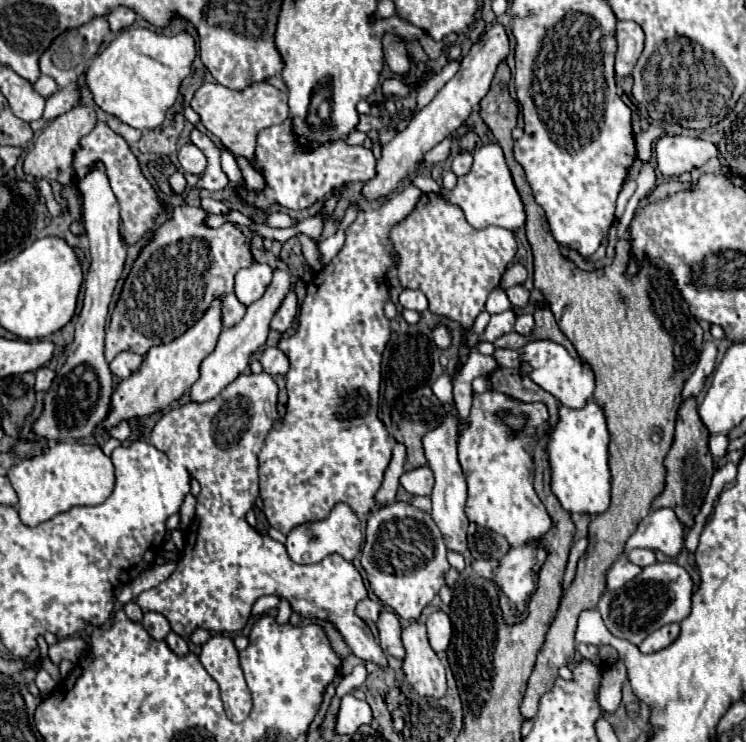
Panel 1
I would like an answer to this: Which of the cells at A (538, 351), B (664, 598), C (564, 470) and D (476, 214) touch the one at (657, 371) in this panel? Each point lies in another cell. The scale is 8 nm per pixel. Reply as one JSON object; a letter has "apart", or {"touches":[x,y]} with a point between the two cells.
{"A":{"touches":[590,369]},"B":{"touches":[600,598]},"C":{"touches":[608,455]},"D":{"touches":[520,197]}}

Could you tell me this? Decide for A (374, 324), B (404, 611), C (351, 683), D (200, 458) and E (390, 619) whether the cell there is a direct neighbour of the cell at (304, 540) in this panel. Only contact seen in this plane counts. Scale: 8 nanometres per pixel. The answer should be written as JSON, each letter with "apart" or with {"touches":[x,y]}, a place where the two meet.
{"A":{"touches":[326,516]},"B":{"touches":[362,544]},"C":"apart","D":{"touches":[316,562]},"E":"apart"}

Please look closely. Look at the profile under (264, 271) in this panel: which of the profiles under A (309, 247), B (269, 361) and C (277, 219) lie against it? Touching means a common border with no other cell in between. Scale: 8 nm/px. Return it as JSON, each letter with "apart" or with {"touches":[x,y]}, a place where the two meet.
{"A":"apart","B":"apart","C":"apart"}

